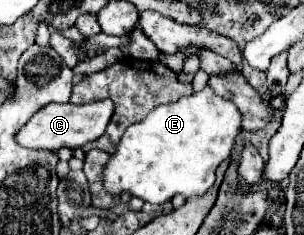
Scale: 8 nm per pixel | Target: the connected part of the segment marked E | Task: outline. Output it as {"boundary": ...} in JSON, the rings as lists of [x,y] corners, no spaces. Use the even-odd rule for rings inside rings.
{"boundary":[[[206,86],[202,92],[154,108],[142,122],[132,124],[106,166],[104,186],[110,194],[128,190],[132,196],[152,204],[168,202],[176,194],[186,198],[202,196],[212,188],[220,162],[230,158],[240,132],[242,112],[238,106],[212,94]]]}

